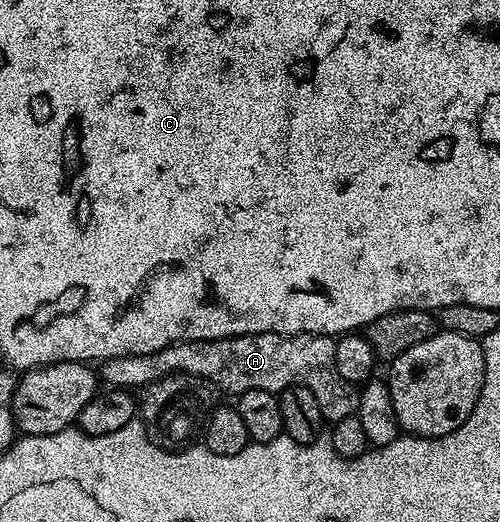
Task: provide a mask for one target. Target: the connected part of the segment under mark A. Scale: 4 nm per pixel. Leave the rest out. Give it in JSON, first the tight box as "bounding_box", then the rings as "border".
{"bounding_box":[100,333,358,425],"border":[[[260,333],[259,335],[234,335],[231,339],[201,339],[200,341],[173,343],[171,347],[160,349],[156,353],[129,355],[105,360],[101,364],[100,375],[114,389],[145,389],[149,383],[160,381],[166,375],[195,375],[207,379],[219,392],[231,391],[234,397],[243,395],[252,389],[264,389],[281,393],[286,387],[307,387],[312,389],[316,401],[320,401],[320,413],[327,424],[333,425],[358,410],[357,386],[346,383],[336,373],[334,339],[328,335],[277,335]]]}

